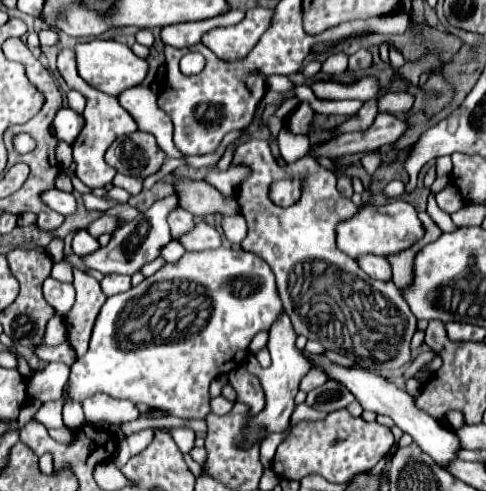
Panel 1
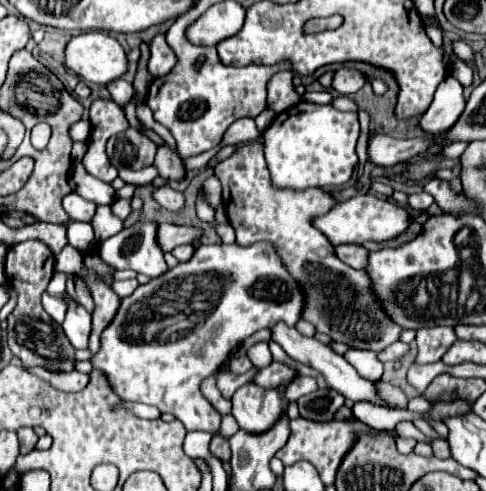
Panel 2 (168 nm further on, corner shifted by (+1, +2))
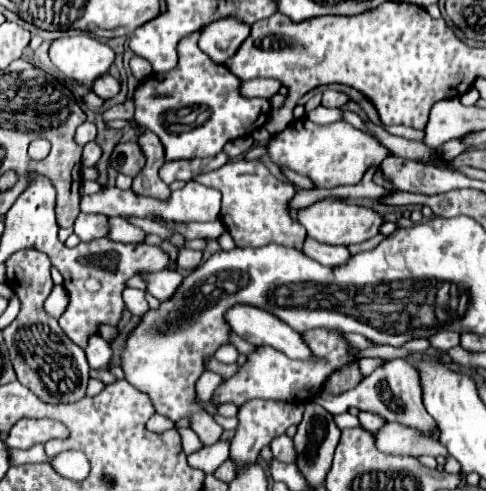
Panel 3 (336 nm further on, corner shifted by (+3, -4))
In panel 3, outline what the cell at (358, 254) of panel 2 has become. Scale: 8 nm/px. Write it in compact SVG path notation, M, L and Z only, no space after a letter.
M306 239L304 243L304 253L318 261L320 265L326 265L326 267L342 267L344 263L348 263L350 259L350 251L348 247L342 247L342 245L324 245L324 243L318 243L314 239Z

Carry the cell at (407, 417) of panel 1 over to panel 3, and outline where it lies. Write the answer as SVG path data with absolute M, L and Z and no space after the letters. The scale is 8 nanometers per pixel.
M236 305L226 313L226 319L232 331L252 345L268 345L276 351L282 351L290 359L316 359L302 335L292 331L284 321L268 311Z

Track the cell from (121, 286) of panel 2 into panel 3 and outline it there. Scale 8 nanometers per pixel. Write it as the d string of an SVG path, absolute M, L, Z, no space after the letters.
M124 289L122 291L122 299L124 299L124 303L126 303L126 309L132 313L132 315L136 315L136 317L140 317L144 311L148 311L148 303L146 303L146 299L144 299L144 291L140 291L140 289Z

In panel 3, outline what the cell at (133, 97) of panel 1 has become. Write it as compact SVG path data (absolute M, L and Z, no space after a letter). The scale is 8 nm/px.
M108 73L108 75L104 75L92 83L92 91L102 99L112 99L120 93L120 83Z

